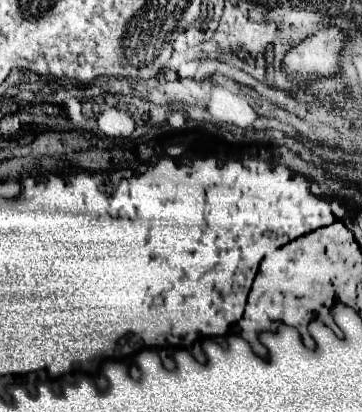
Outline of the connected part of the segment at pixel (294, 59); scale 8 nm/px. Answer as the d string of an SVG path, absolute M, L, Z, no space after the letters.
M322 29L284 57L284 69L288 73L300 73L302 77L338 73L338 59L344 43L346 37L338 29Z

